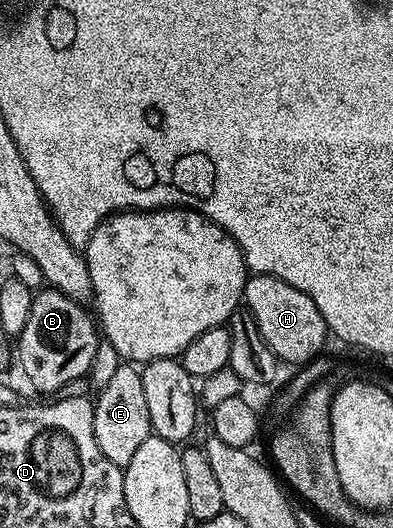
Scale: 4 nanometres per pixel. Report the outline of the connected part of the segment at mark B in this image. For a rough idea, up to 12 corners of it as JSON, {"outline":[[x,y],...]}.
{"outline":[[60,290],[33,293],[18,362],[34,389],[85,377],[102,338]]}

